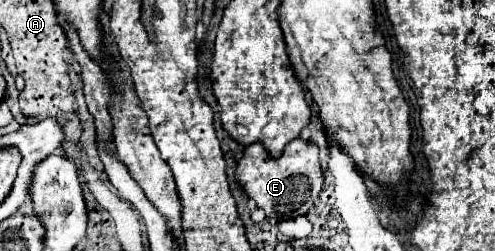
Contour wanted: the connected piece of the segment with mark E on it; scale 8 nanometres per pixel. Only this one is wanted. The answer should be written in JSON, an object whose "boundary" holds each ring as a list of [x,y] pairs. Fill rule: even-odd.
{"boundary":[[[300,138],[292,140],[280,158],[272,158],[262,144],[250,144],[244,150],[236,166],[236,182],[244,190],[244,194],[256,202],[258,208],[264,210],[266,218],[272,222],[296,218],[308,214],[310,206],[318,198],[324,176],[318,160],[318,146],[312,142],[302,142]],[[300,192],[300,194],[296,194]],[[298,200],[298,204],[296,204]]]}

